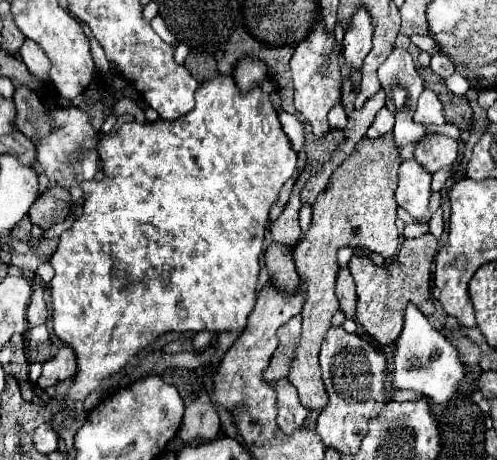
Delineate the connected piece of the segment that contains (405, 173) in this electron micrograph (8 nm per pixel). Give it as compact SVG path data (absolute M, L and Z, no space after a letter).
M414 158L400 164L396 202L418 222L428 222L432 218L428 208L432 192L430 180L432 176Z

